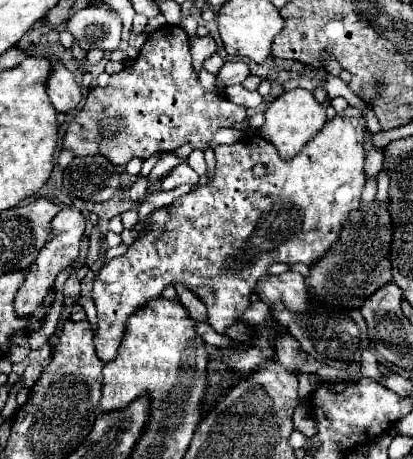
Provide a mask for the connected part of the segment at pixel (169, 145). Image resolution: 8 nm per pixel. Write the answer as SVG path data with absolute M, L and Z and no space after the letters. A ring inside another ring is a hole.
M165 24L159 30L151 32L145 44L151 44L151 46L141 48L133 64L113 74L105 88L95 86L89 90L85 98L85 106L69 122L63 138L63 148L73 152L73 156L103 154L111 164L125 166L131 158L145 160L157 150L171 152L183 144L191 144L193 148L207 150L217 130L231 128L235 124L241 124L247 118L247 110L243 106L229 102L221 92L205 92L205 88L199 84L199 78L191 66L189 36L181 26Z

